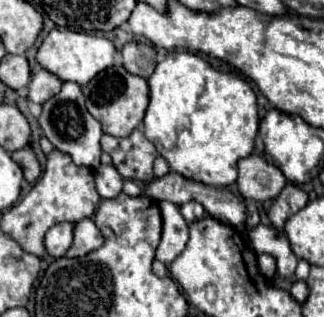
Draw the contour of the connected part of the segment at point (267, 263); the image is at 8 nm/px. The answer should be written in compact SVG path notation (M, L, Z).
M261 254L261 256L257 258L257 262L259 262L259 272L261 272L263 276L267 276L267 278L273 278L273 276L275 276L275 258L273 258L273 256Z

